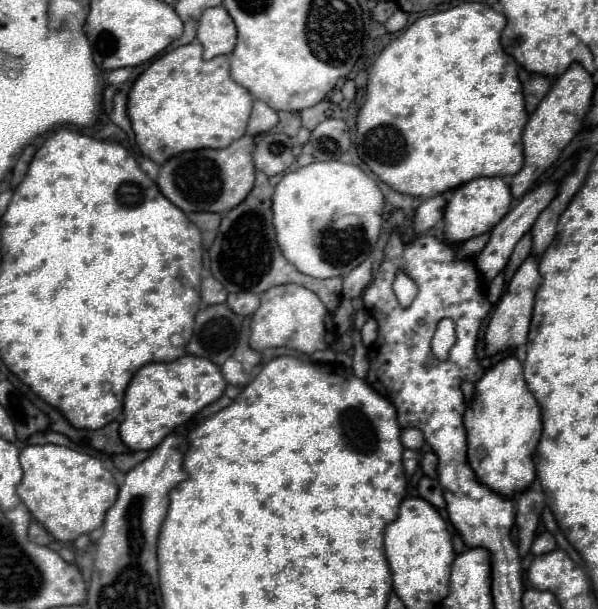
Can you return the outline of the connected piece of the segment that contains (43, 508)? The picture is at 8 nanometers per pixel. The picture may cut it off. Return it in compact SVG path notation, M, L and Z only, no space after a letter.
M35 444L21 450L19 462L23 468L23 480L17 486L17 494L33 518L39 520L55 540L73 542L81 534L101 528L109 506L117 500L113 472L103 460L67 446Z

